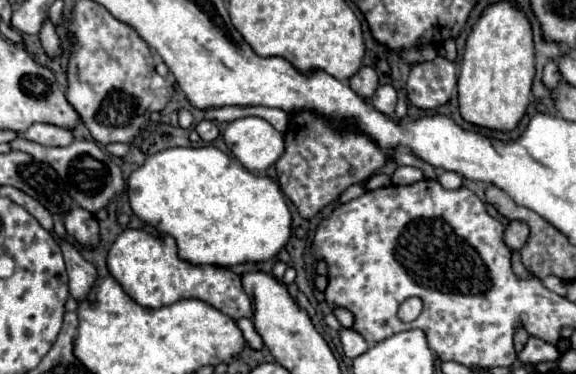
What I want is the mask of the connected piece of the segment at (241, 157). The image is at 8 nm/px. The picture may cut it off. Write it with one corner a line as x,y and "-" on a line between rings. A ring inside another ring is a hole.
257,116
231,122
223,132
223,140
235,158
253,172
267,170
283,154
283,134

